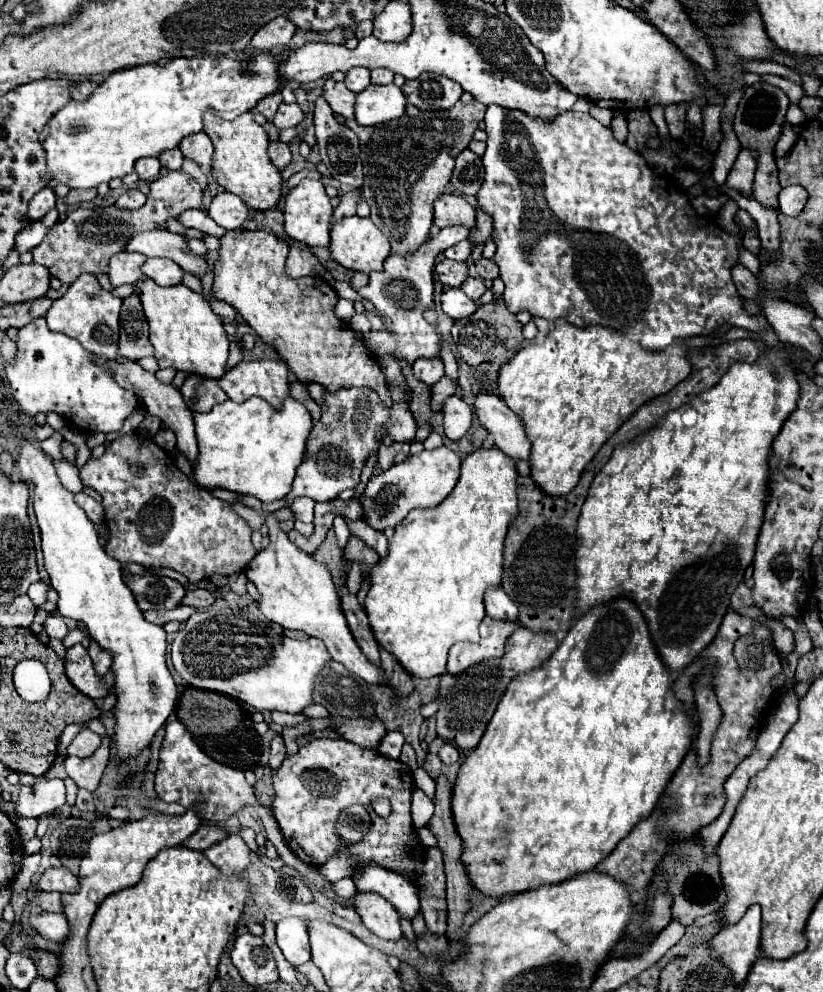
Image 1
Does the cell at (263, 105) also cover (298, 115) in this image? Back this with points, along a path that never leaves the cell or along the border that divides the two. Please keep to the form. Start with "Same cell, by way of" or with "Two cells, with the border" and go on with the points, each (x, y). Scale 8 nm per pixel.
Two cells, with the border (273, 123), (274, 116), (276, 115), (276, 112), (278, 111), (278, 108), (280, 107), (280, 104), (282, 104), (283, 101)

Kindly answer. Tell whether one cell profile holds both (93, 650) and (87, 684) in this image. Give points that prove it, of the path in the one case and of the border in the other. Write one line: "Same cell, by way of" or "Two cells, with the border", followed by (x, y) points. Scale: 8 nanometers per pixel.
Two cells, with the border (87, 649), (91, 661), (93, 662), (95, 675), (97, 677), (102, 677)

